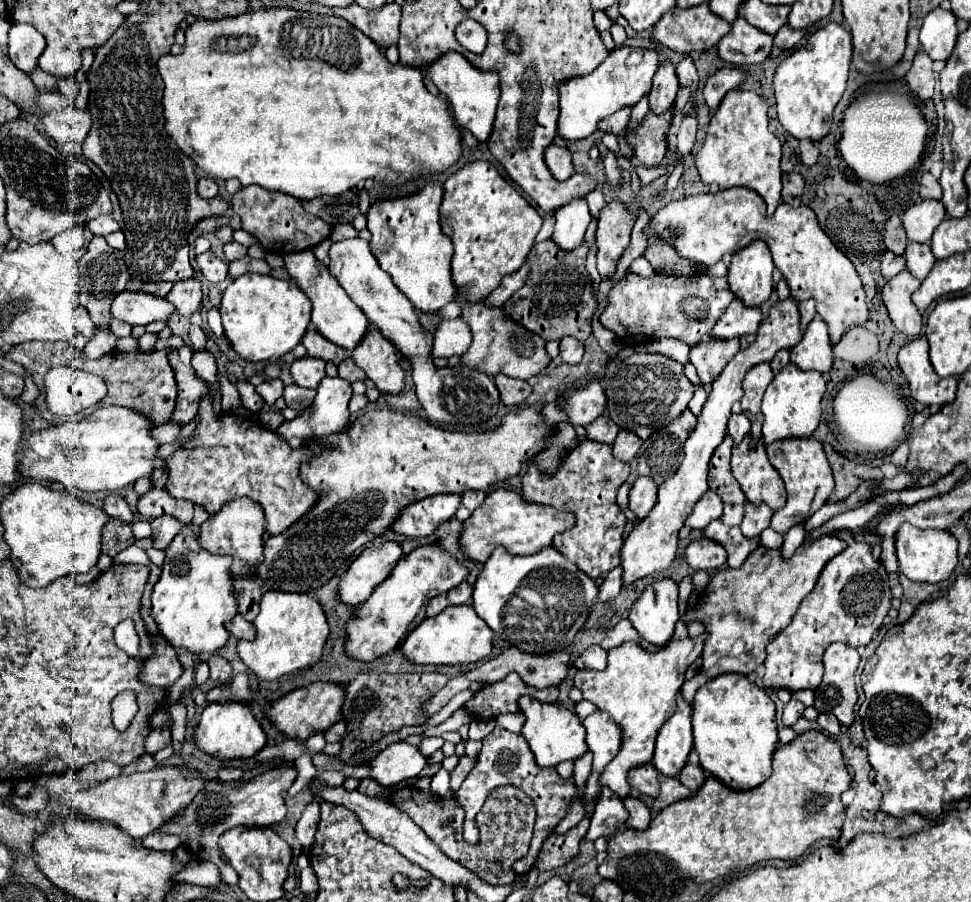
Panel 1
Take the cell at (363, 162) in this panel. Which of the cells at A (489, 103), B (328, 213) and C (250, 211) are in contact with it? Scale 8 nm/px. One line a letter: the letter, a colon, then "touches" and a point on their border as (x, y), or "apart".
A: touches (450, 109)
B: touches (326, 195)
C: touches (272, 190)

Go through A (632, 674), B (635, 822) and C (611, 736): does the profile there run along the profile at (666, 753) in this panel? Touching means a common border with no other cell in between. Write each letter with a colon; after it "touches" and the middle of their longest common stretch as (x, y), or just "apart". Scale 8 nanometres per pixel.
A: touches (663, 724)
B: apart
C: apart

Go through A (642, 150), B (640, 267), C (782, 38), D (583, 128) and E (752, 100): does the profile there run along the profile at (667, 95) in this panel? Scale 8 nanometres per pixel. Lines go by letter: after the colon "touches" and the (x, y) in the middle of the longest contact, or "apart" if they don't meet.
A: touches (661, 114)
B: apart
C: apart
D: touches (652, 78)
E: apart

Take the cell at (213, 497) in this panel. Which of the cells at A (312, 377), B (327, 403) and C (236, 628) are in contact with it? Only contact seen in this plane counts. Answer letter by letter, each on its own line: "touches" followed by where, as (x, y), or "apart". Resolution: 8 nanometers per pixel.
A: apart
B: touches (281, 436)
C: apart

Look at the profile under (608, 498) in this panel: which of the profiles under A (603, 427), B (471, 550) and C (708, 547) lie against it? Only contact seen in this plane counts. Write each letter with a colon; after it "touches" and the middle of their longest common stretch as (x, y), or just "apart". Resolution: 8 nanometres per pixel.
A: touches (598, 441)
B: touches (554, 508)
C: apart

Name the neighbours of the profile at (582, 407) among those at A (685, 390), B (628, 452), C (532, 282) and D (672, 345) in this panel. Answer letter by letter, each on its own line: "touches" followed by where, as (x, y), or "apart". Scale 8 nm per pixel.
A: touches (605, 395)
B: apart
C: apart
D: apart

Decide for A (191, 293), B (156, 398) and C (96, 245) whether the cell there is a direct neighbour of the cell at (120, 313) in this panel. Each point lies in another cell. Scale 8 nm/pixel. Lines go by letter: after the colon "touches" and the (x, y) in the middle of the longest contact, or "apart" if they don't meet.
A: touches (171, 303)
B: apart
C: touches (112, 301)

